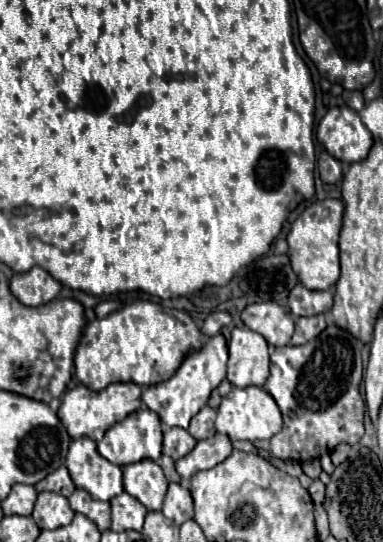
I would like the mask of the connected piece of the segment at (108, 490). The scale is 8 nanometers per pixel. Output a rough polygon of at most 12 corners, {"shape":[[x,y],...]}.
{"shape":[[88,437],[72,441],[66,467],[78,489],[110,501],[122,469]]}

